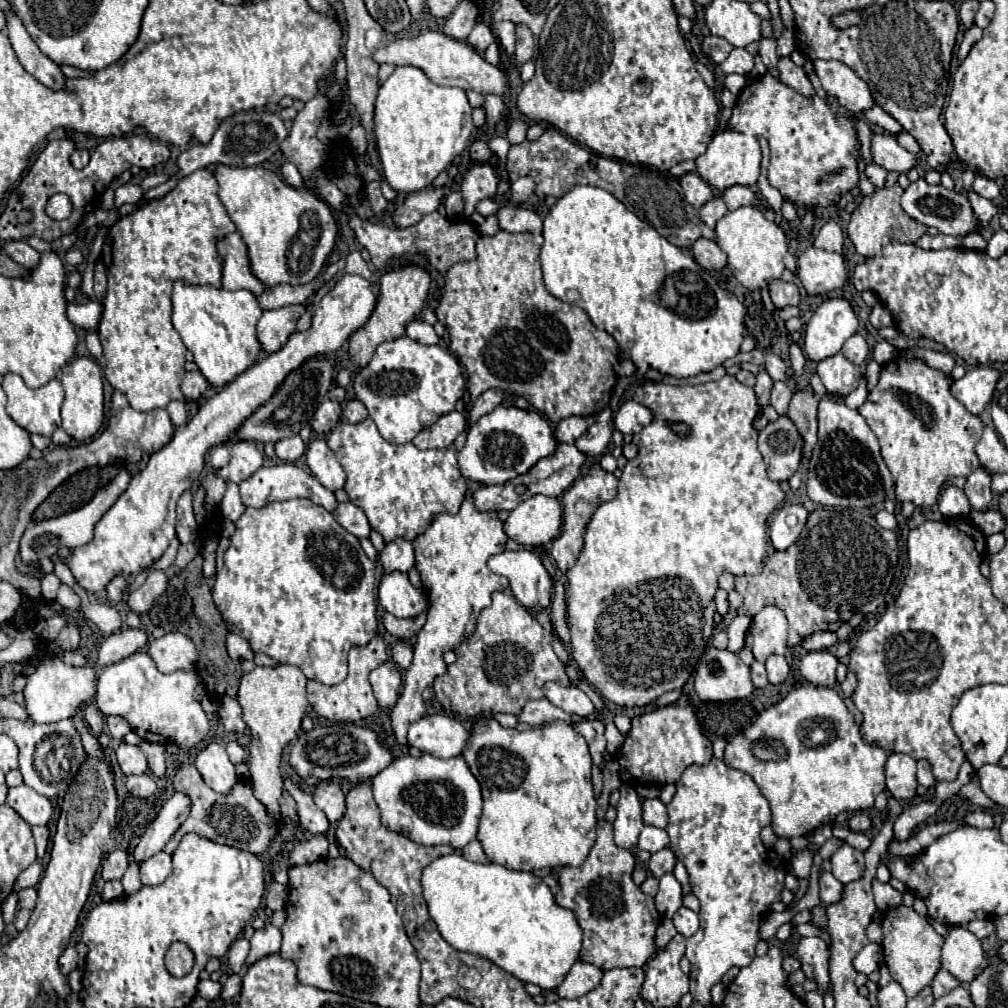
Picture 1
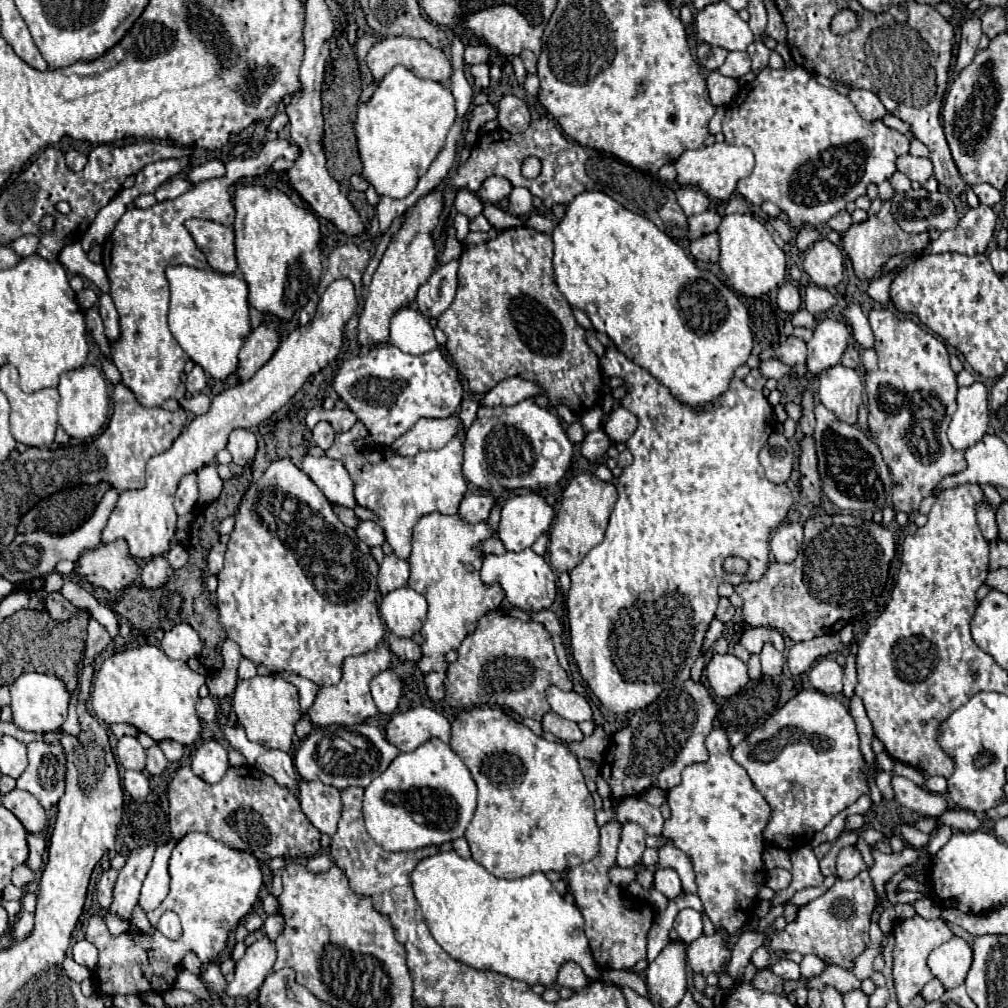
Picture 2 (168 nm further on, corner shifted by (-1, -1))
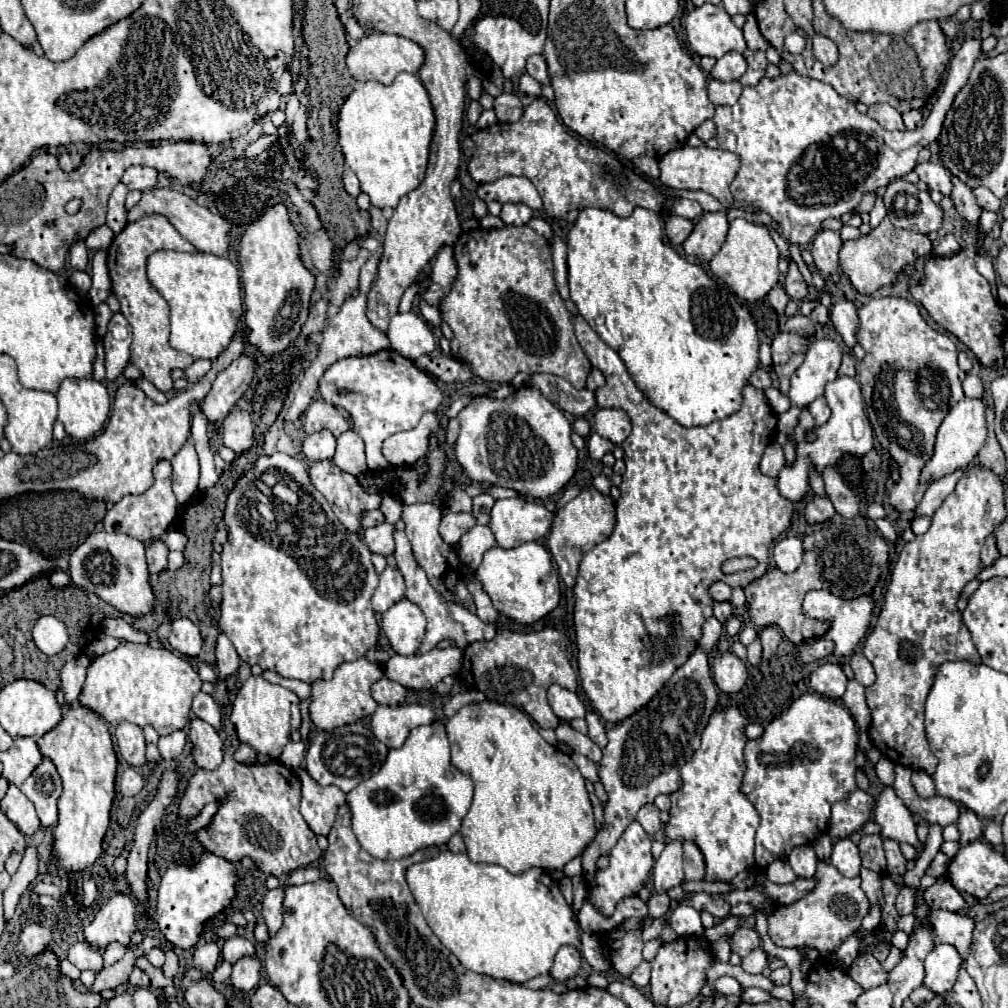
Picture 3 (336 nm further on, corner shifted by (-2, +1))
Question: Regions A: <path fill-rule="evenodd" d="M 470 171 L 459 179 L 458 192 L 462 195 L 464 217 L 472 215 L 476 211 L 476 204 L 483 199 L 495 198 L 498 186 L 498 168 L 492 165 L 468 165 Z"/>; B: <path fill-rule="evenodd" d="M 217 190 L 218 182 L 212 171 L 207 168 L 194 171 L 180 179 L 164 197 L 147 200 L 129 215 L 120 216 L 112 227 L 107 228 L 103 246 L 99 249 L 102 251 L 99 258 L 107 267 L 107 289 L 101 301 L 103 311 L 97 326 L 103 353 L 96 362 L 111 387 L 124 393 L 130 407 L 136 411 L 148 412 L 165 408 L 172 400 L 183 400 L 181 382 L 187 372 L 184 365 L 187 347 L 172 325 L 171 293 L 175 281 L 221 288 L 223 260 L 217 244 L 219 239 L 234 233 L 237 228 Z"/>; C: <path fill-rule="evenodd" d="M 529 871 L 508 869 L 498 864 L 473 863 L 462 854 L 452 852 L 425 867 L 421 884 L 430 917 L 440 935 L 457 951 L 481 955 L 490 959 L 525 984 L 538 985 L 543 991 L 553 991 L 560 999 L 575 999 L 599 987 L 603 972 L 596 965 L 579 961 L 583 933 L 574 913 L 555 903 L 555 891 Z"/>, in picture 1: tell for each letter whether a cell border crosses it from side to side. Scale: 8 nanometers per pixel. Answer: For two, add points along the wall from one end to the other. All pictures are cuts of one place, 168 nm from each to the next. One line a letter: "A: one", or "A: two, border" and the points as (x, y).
A: one
B: one
C: two, border (578, 960), (571, 966), (563, 980), (554, 989)

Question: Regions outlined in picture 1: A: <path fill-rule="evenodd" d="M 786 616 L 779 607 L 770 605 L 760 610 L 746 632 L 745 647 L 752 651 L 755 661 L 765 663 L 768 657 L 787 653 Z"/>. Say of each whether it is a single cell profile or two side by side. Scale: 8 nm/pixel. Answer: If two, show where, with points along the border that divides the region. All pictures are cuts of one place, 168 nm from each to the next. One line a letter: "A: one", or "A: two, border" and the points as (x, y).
A: one

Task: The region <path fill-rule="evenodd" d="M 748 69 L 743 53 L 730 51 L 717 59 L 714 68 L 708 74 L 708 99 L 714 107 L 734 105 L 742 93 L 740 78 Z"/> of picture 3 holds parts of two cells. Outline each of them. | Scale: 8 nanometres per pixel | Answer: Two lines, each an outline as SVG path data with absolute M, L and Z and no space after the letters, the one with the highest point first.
M730 51L717 59L714 68L708 75L721 82L740 81L747 69L748 63L746 63L743 53Z
M710 78L707 86L708 99L714 107L734 105L742 93L743 86L739 81L721 82Z

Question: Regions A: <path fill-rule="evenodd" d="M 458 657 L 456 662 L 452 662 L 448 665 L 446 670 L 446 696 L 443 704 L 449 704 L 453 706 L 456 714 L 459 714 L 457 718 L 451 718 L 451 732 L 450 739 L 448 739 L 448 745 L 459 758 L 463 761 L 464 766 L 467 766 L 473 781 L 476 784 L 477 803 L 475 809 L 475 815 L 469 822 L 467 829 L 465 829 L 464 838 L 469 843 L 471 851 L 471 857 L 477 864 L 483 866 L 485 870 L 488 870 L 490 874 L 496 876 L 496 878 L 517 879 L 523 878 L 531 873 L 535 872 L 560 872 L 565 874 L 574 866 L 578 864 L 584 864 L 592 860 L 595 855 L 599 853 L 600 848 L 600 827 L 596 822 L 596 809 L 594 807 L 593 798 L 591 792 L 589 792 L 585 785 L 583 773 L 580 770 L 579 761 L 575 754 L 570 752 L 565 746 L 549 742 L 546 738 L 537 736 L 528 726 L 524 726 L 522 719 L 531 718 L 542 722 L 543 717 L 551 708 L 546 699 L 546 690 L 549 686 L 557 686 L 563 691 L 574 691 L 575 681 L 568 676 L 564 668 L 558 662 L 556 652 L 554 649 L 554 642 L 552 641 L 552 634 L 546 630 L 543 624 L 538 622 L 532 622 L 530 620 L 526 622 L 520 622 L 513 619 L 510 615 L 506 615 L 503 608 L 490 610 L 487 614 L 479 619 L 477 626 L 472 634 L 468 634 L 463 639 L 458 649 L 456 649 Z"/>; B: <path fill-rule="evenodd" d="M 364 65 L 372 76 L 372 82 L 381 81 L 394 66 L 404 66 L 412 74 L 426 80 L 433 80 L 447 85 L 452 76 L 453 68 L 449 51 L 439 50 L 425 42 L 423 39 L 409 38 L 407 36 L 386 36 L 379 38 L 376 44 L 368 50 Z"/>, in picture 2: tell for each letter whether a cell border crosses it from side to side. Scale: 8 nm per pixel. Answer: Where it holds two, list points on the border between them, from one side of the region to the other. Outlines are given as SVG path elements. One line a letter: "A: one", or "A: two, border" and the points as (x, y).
A: two, border (456, 710), (470, 706), (496, 705), (520, 720)
B: one

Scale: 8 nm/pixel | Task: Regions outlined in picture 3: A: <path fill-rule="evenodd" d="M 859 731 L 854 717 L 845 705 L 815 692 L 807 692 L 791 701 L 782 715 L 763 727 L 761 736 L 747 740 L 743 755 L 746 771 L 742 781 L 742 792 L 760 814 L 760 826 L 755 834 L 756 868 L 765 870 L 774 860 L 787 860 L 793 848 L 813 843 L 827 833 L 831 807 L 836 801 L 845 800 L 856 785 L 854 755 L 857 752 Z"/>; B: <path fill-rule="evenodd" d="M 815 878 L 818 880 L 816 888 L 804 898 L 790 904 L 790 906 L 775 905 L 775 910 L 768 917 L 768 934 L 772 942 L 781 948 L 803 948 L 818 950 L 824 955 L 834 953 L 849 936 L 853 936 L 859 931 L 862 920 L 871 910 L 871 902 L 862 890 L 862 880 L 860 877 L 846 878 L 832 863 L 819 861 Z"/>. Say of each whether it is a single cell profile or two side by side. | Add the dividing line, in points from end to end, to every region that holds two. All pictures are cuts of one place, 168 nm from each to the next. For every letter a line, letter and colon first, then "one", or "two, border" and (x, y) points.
A: one
B: one

